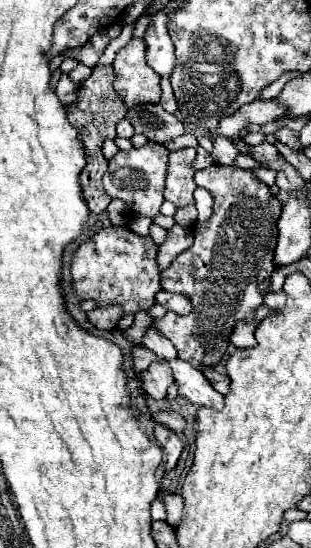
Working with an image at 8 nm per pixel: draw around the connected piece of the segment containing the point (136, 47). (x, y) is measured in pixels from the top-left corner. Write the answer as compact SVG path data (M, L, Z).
M132 38L114 58L114 90L128 108L160 102L160 76L146 64L146 44Z

